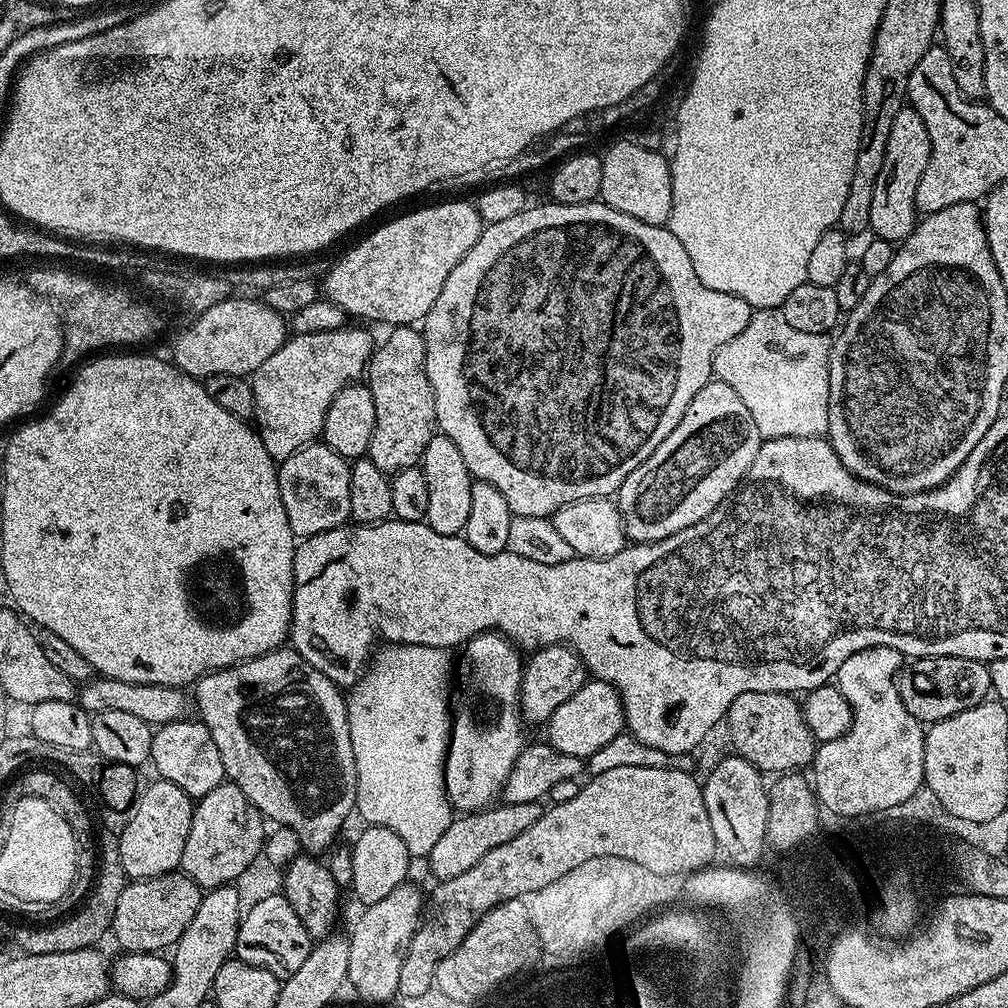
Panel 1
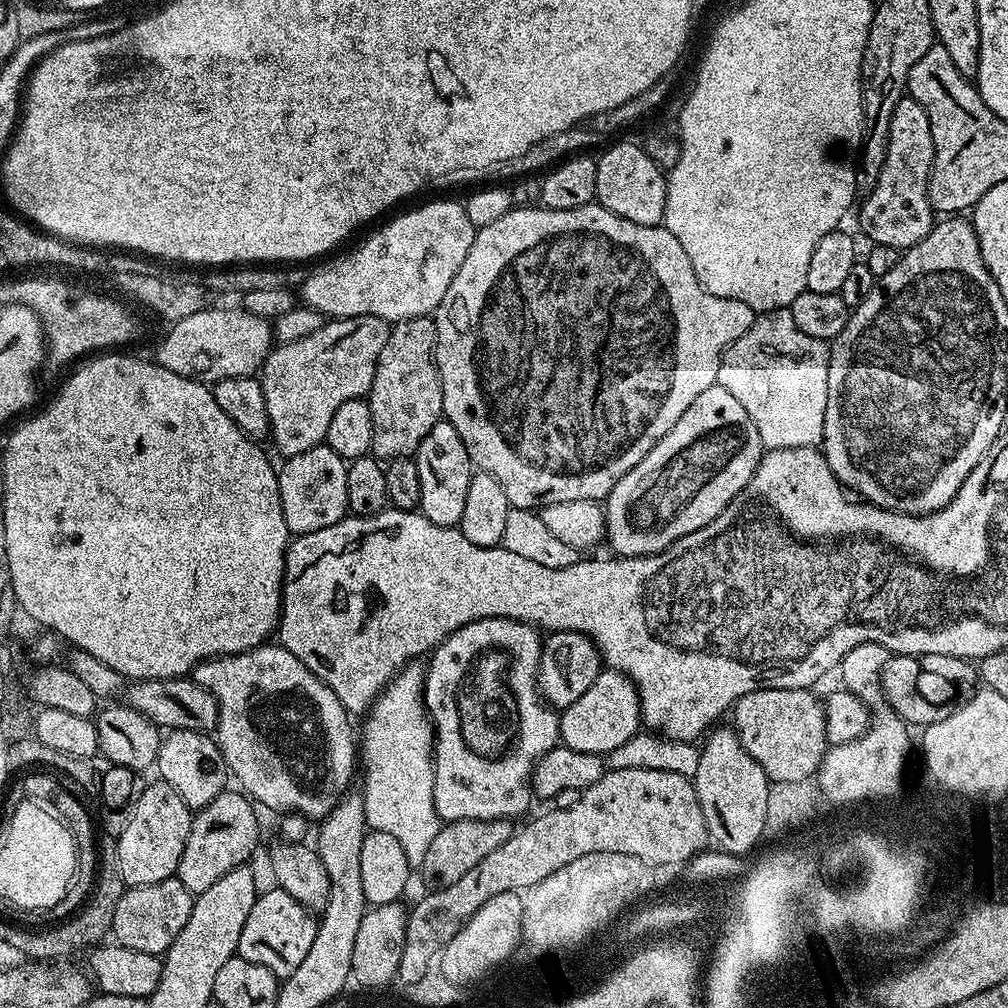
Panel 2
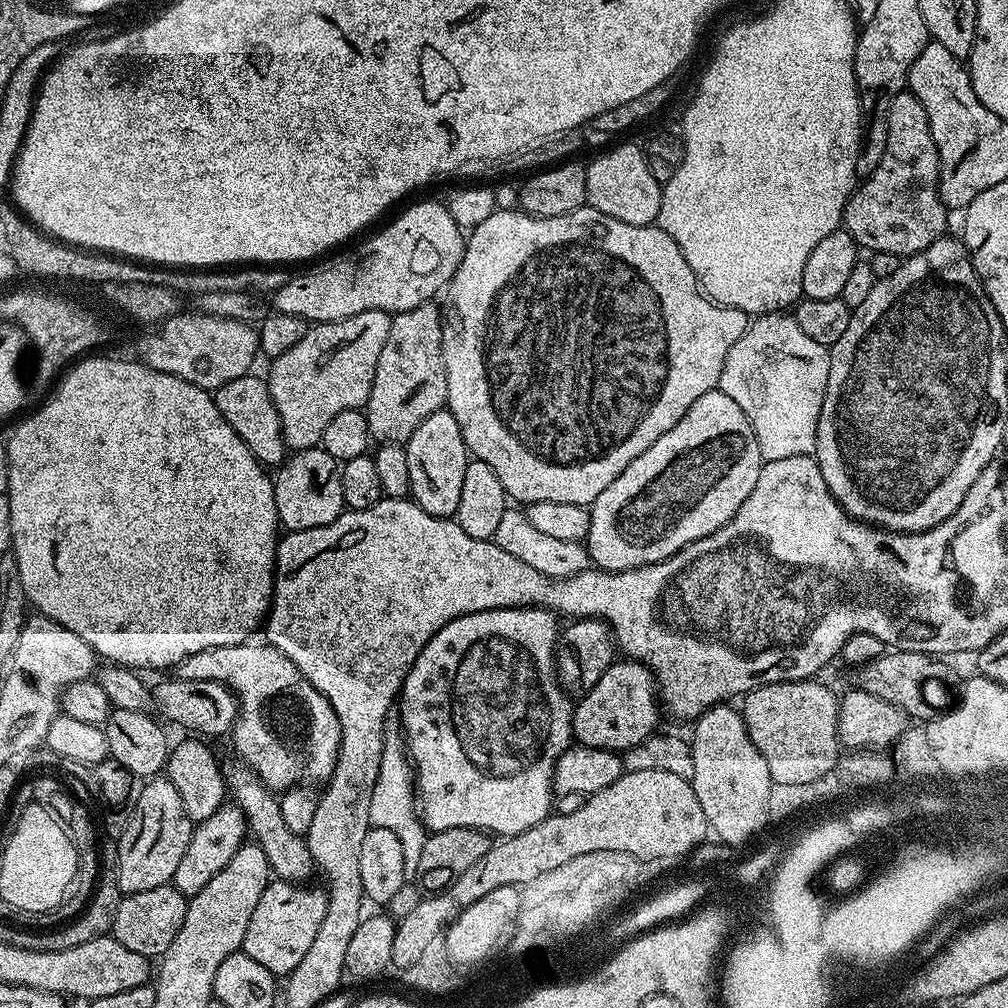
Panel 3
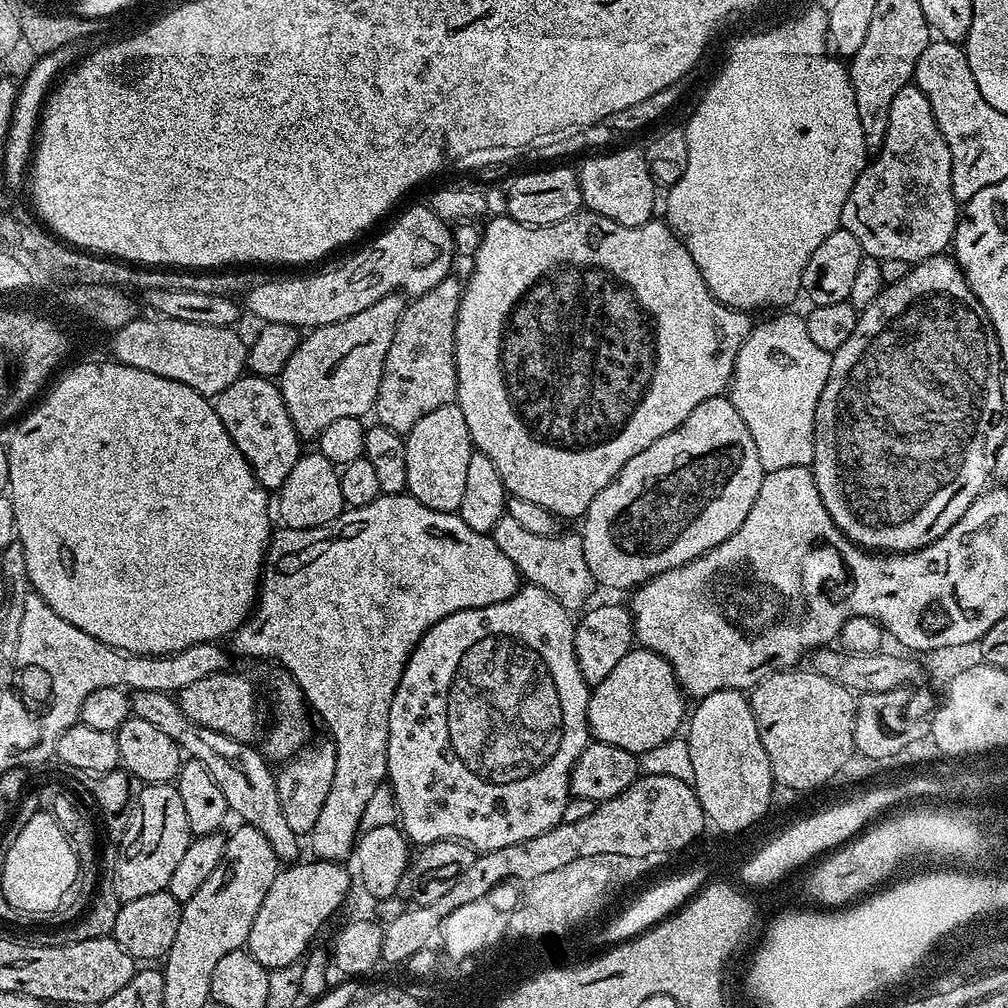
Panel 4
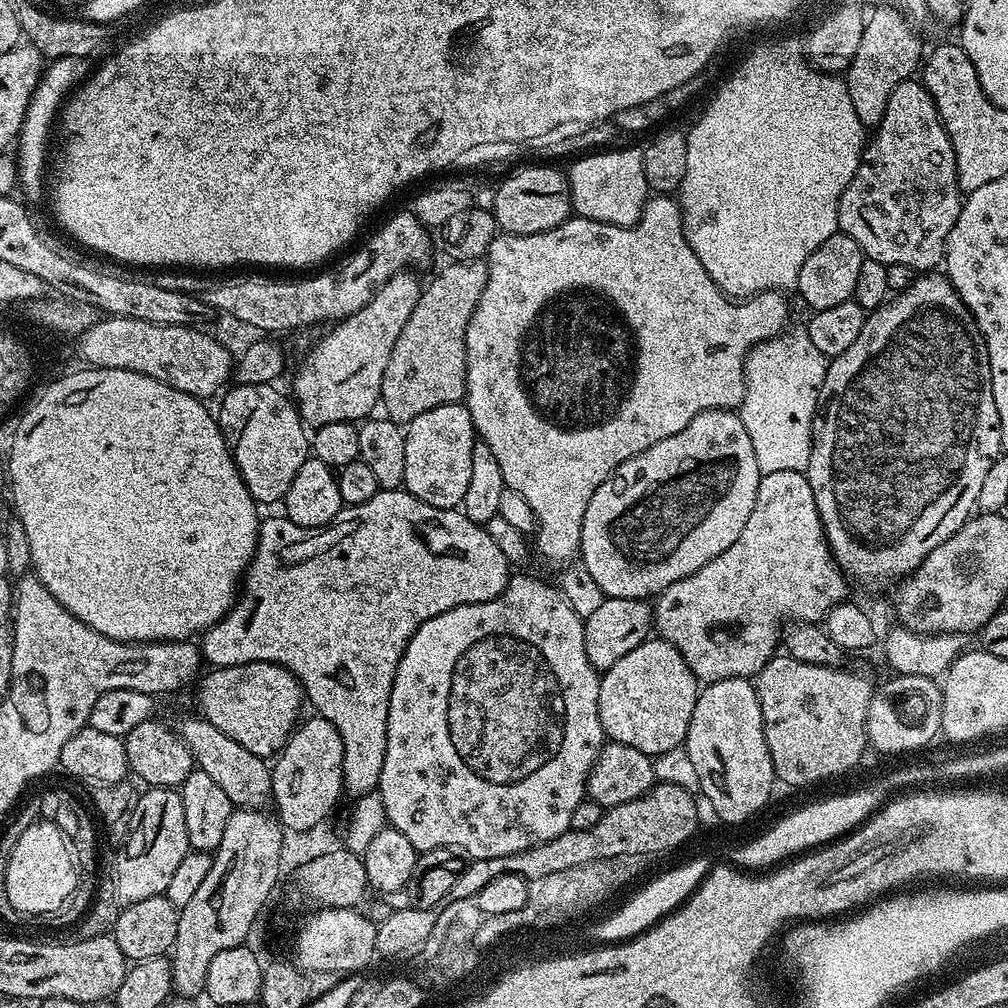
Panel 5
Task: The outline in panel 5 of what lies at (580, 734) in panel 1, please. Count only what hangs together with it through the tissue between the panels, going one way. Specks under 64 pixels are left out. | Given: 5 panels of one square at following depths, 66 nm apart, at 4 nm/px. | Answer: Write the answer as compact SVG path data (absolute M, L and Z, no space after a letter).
M649 638L602 673L598 718L611 743L634 746L634 750L642 750L642 754L655 758L687 741L697 695L698 681L690 666L686 666L686 658L682 658L670 640Z

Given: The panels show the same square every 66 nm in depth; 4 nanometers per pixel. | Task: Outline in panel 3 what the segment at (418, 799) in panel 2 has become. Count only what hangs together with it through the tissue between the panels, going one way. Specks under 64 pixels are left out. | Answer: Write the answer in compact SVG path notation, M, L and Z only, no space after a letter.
M385 735L380 773L374 782L374 795L370 797L370 822L373 828L385 828L398 834L398 842L402 842L405 877L415 877L423 844L429 833L420 822L414 791L414 769L406 755L406 745L399 735Z

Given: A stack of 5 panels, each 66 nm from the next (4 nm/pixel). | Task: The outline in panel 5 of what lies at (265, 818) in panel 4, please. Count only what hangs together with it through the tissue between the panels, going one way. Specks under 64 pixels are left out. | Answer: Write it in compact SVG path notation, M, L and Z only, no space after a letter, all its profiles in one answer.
M196 714L178 717L174 730L190 750L195 765L213 778L214 782L218 782L233 807L263 809L269 803L272 773L263 757L251 754L244 746L239 746L234 739L226 737L222 730L218 730Z

